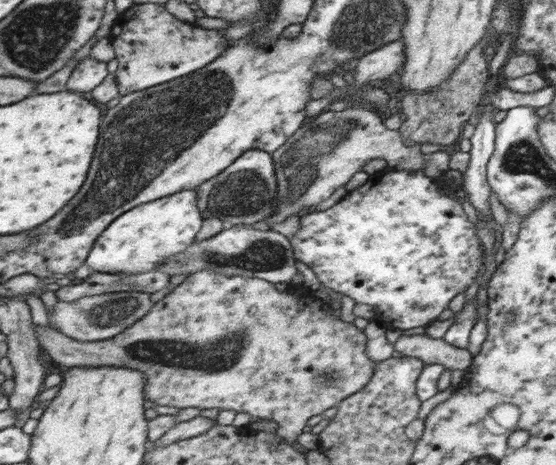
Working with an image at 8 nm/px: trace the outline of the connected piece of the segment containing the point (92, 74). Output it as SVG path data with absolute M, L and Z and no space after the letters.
M89 55L75 65L65 88L71 92L93 92L109 74L108 63L97 61Z

